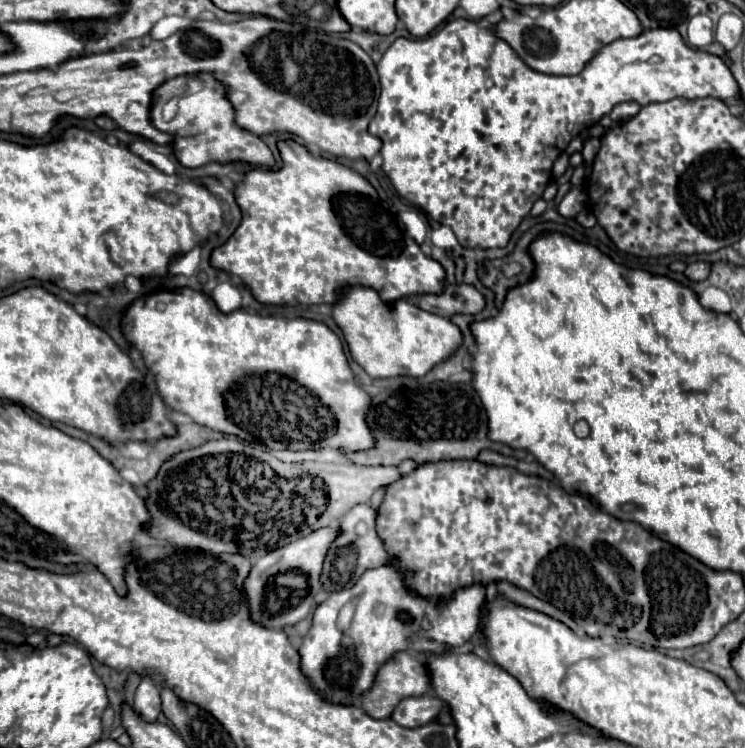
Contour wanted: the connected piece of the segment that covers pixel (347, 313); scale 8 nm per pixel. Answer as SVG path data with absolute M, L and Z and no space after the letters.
M344 286L332 304L332 318L342 330L352 358L372 378L424 376L462 344L460 330L448 318L430 314L404 298L386 304L374 288L366 286Z

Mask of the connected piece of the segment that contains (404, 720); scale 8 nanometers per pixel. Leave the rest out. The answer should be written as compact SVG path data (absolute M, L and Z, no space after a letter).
M418 696L418 698L404 698L392 712L392 720L404 728L418 728L424 726L442 712L442 700L436 696Z

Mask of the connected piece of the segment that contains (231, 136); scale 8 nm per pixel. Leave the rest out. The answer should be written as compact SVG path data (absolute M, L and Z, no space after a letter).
M202 74L202 80L206 82L204 88L196 94L184 94L178 102L178 112L176 116L170 120L170 122L164 122L162 118L162 106L164 102L162 100L170 100L172 96L178 96L186 90L186 84L162 84L156 94L154 94L154 106L152 106L152 122L158 130L162 132L168 132L174 136L174 154L178 158L178 162L182 166L188 166L188 168L198 168L198 166L204 166L208 162L246 162L250 166L264 166L264 168L270 168L274 166L274 156L272 152L266 148L266 144L246 132L246 130L240 130L236 124L234 124L234 108L230 106L230 102L226 100L226 94L224 94L224 86L220 86L212 74Z

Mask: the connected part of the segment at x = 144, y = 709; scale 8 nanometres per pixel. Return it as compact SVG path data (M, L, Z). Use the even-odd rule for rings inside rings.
M144 676L136 690L134 710L140 712L148 722L154 722L160 714L160 690L150 676Z

